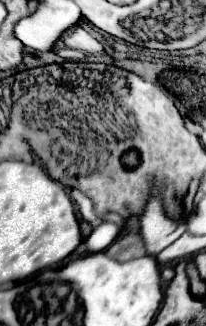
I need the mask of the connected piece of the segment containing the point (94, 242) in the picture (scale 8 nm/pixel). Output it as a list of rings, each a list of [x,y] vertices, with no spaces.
[[[104,222],[96,227],[88,238],[86,244],[90,253],[96,253],[96,251],[104,251],[112,245],[114,239],[116,240],[120,235],[122,229],[117,224],[112,222]]]

